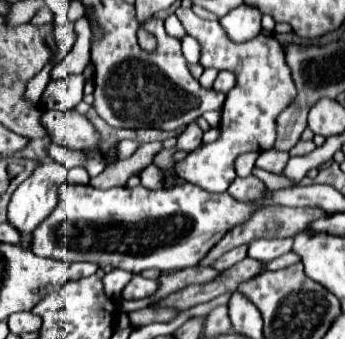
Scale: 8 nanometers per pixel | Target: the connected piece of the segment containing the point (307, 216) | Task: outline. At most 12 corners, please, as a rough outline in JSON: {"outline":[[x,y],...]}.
{"outline":[[263,208],[229,230],[199,266],[257,238],[289,238],[327,216],[317,208]]}

